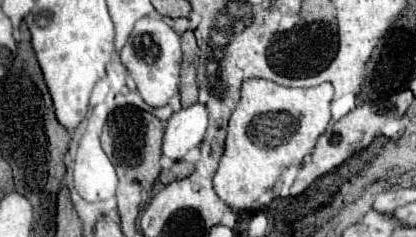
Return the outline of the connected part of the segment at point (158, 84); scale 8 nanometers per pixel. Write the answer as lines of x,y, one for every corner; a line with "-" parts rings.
155,17
139,19
125,47
121,49
121,61
131,73
143,101
149,107
163,107
177,93
181,69
181,41
179,35
163,19

